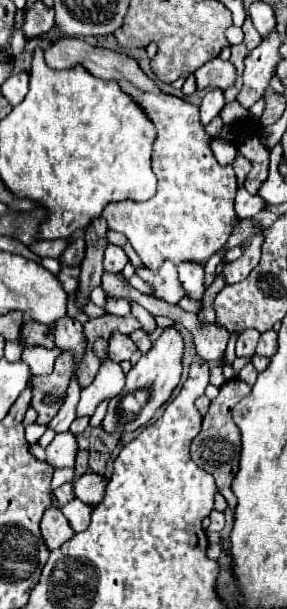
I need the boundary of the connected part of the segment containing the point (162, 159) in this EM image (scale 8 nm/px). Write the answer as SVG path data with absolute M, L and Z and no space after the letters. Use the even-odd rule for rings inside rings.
M59 39L55 41L49 49L45 49L45 63L53 69L71 69L81 65L83 69L87 69L91 75L99 77L99 79L109 79L115 81L143 111L145 115L151 119L151 123L157 129L157 137L153 143L153 173L157 175L159 187L157 193L143 203L109 203L103 211L103 217L107 221L107 227L111 231L119 231L123 233L129 243L133 245L135 253L141 257L143 265L149 269L157 269L165 259L169 259L171 263L179 265L183 261L197 261L197 263L207 263L207 259L217 253L219 249L223 249L223 245L227 243L233 227L235 227L235 191L237 191L237 177L233 173L233 167L221 167L209 147L209 135L205 133L205 129L199 123L199 109L179 97L173 95L165 95L153 79L149 79L137 65L135 59L131 59L125 53L117 53L111 49L101 49L101 47L93 47L89 43L85 43L83 39Z

